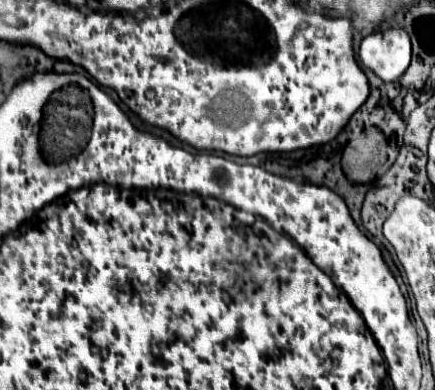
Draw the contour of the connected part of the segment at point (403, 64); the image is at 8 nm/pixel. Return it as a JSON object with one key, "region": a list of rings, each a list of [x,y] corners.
{"region":[[[396,25],[362,39],[360,59],[382,81],[396,81],[410,65],[410,37]]]}

